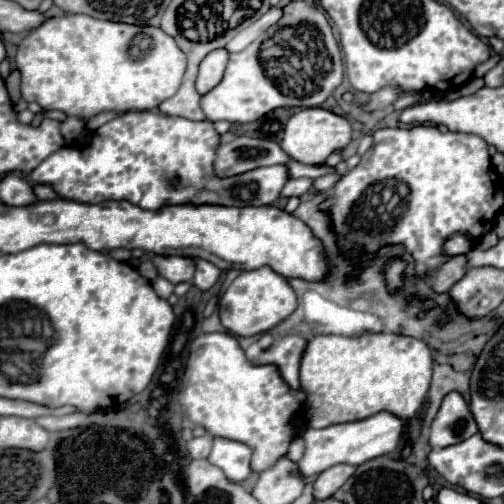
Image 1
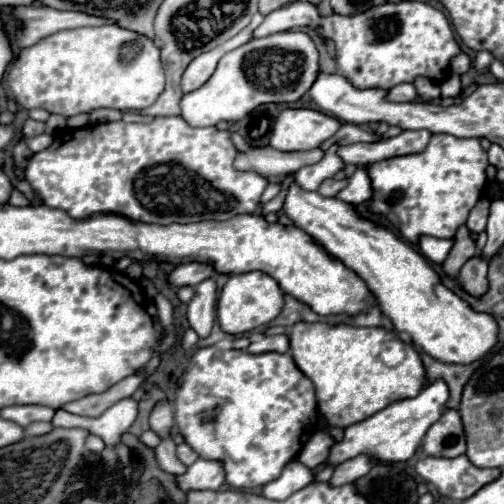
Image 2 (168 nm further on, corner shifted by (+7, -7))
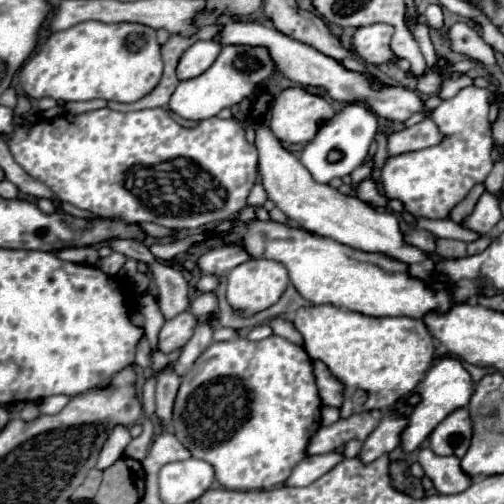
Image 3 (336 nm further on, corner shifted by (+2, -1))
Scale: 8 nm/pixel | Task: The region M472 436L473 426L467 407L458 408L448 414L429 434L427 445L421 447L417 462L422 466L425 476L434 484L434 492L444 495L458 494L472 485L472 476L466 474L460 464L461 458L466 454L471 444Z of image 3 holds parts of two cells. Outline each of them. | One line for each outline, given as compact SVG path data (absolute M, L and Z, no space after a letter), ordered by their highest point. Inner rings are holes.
M467 407L448 414L429 434L427 446L438 456L463 458L471 444L473 426Z
M427 445L421 447L417 458L425 476L434 484L434 492L444 495L458 494L472 485L472 476L462 470L461 458L438 456Z

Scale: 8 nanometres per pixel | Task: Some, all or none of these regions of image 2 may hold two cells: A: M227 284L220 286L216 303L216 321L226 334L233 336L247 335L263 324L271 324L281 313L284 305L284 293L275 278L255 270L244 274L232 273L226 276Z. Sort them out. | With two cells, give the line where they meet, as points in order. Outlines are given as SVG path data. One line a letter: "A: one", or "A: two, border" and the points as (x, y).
A: one

